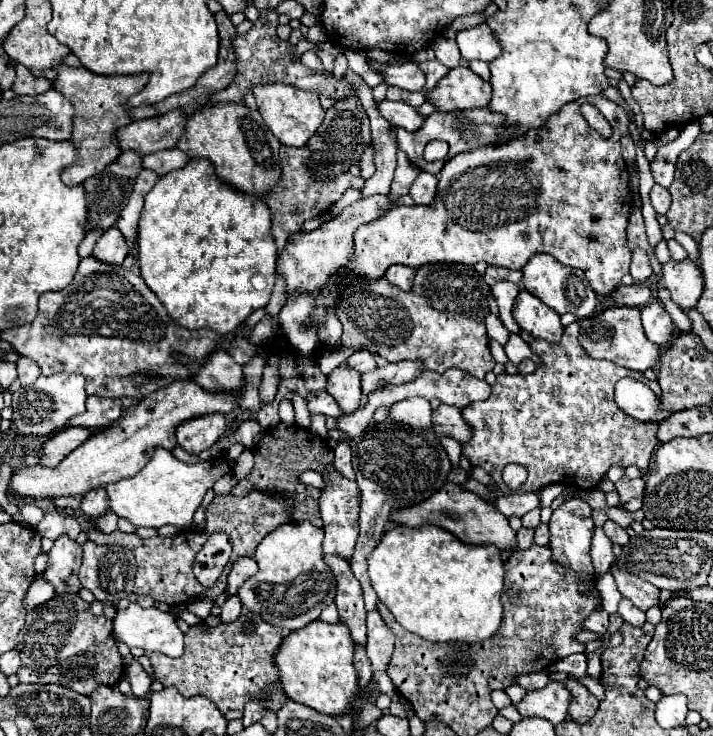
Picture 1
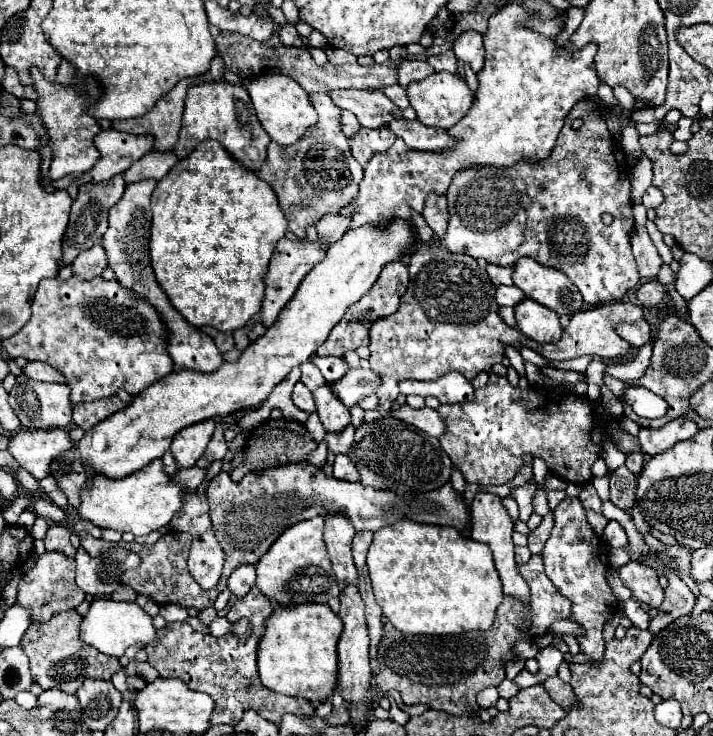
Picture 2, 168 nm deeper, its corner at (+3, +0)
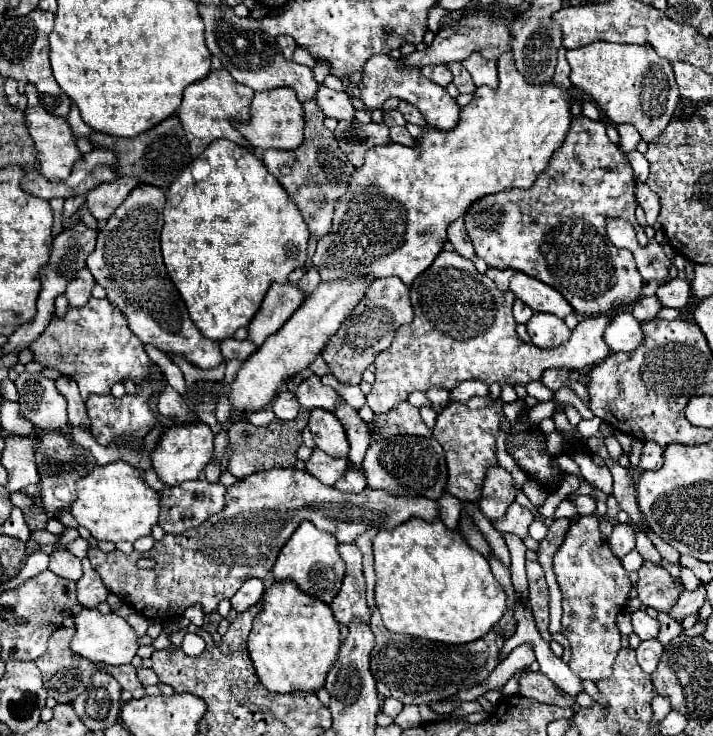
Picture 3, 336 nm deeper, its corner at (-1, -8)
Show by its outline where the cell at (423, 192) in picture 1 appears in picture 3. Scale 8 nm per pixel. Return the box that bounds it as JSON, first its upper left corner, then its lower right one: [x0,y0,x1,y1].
[447,218,475,258]

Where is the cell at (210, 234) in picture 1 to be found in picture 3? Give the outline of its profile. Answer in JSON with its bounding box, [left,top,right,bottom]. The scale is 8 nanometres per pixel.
[161,140,309,342]

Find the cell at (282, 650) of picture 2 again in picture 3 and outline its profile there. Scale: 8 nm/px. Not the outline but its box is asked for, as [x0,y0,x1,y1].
[247,584,341,692]

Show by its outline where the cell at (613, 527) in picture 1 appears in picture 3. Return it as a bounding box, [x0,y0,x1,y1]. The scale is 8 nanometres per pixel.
[609,524,635,558]

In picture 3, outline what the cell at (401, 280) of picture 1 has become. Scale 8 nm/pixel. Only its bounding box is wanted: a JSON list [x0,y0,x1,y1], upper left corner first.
[321,276,413,386]

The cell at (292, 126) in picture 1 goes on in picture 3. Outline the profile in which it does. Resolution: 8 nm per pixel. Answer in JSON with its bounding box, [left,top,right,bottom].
[239,88,303,150]

